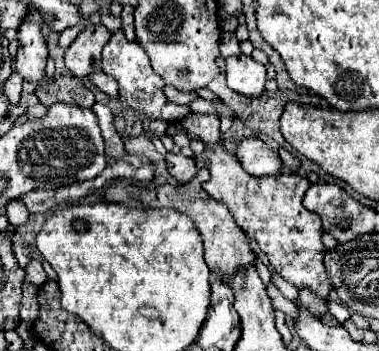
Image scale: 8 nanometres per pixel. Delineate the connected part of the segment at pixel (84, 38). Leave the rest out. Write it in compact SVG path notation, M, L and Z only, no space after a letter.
M87 25L65 53L65 65L75 77L89 77L101 71L101 51L111 33L101 25Z

